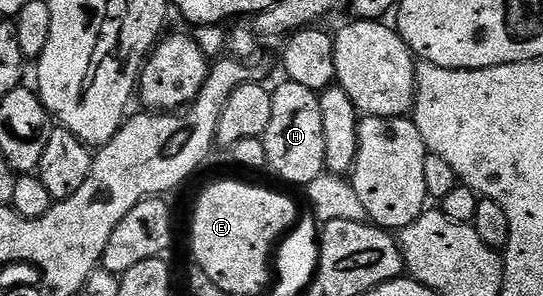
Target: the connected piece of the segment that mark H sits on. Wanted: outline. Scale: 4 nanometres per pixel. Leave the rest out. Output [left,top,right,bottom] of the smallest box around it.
[261,80,327,187]

